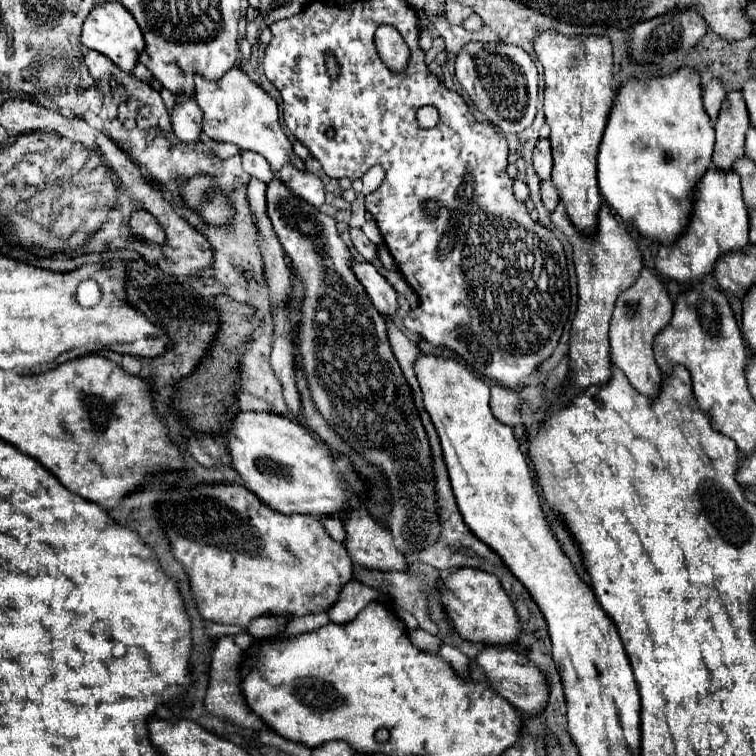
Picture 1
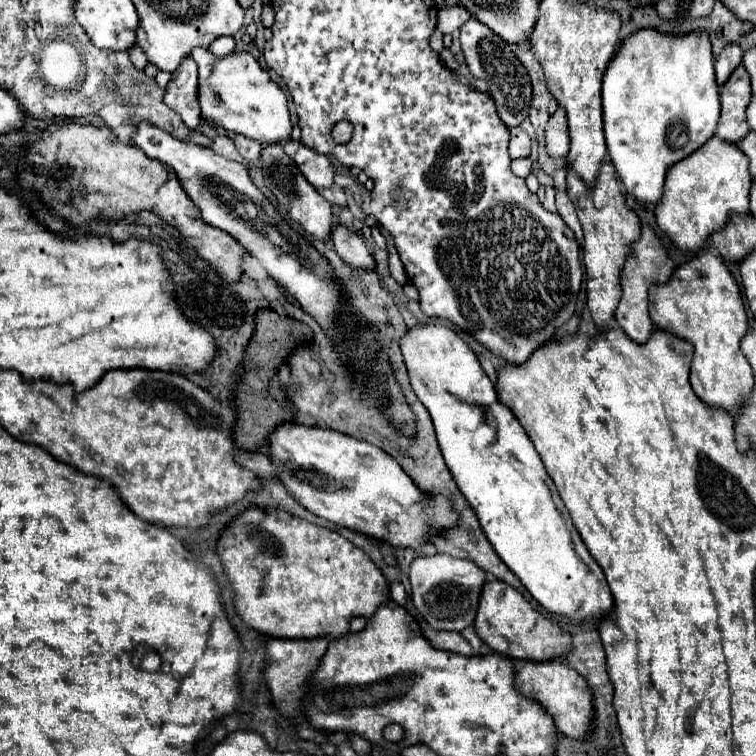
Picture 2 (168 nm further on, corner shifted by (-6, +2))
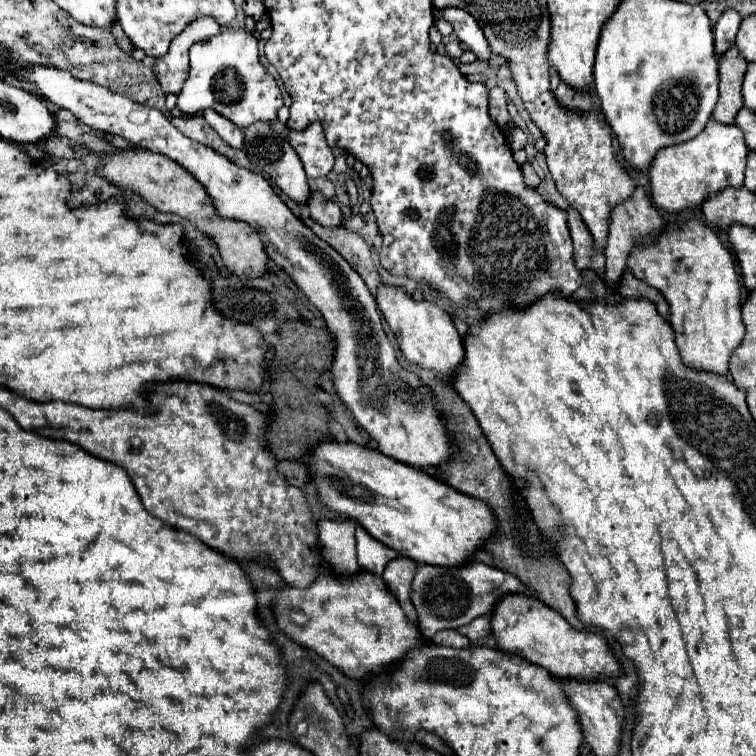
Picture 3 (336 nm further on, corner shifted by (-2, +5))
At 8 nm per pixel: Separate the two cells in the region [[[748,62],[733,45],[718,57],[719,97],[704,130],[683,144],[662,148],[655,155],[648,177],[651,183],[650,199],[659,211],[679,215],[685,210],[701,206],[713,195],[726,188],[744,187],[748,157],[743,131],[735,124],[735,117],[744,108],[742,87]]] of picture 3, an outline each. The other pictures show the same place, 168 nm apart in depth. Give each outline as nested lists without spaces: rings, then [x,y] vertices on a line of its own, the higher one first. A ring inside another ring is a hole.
[[[733,45],[718,57],[719,97],[713,109],[712,120],[719,124],[734,124],[735,117],[744,108],[742,87],[748,62]]]
[[[709,119],[704,130],[683,144],[662,148],[655,155],[648,177],[650,199],[659,211],[679,215],[685,210],[701,206],[713,195],[726,188],[744,187],[748,157],[743,131],[736,124],[719,124]]]

